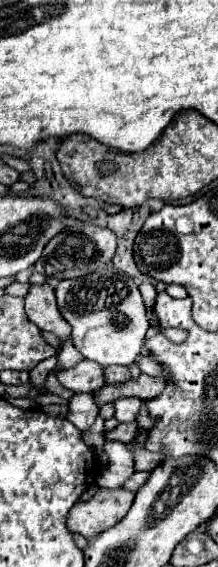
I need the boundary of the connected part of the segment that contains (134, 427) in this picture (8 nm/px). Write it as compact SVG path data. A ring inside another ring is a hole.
M127 422L127 424L119 424L115 430L105 432L105 438L111 440L121 440L121 442L133 442L135 436L139 434L139 424L137 422Z

